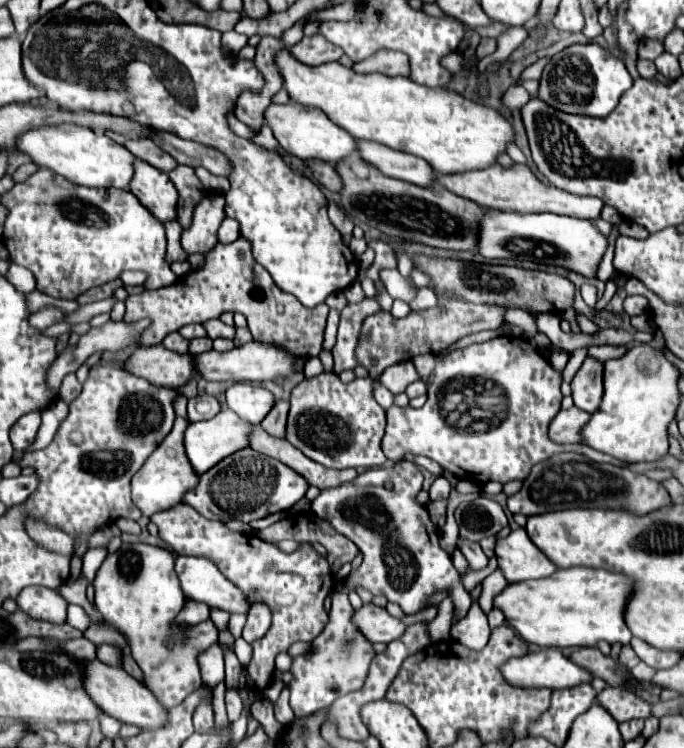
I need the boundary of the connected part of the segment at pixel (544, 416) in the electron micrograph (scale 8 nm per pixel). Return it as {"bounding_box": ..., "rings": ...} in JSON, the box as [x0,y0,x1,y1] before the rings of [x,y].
{"bounding_box":[382,336,628,486],"rings":[[[500,336],[500,338],[492,338],[488,342],[480,342],[480,344],[470,344],[466,348],[458,348],[458,350],[450,352],[446,358],[442,358],[442,360],[436,360],[434,356],[424,356],[424,358],[422,356],[416,356],[416,358],[412,358],[412,362],[414,362],[416,370],[422,372],[422,380],[426,380],[426,384],[428,384],[428,400],[418,410],[414,410],[410,406],[408,408],[398,408],[396,405],[386,410],[388,426],[386,426],[386,434],[384,434],[384,440],[382,440],[382,450],[384,450],[384,454],[388,456],[390,462],[402,460],[402,454],[406,454],[406,452],[410,452],[410,454],[422,454],[422,456],[438,462],[444,470],[450,470],[458,478],[466,478],[466,480],[474,482],[476,486],[482,486],[482,484],[486,484],[490,480],[500,482],[500,484],[506,484],[506,482],[512,482],[512,480],[526,480],[526,476],[530,474],[530,470],[532,470],[534,464],[550,458],[556,452],[570,452],[570,450],[580,452],[580,454],[586,454],[586,456],[590,456],[596,462],[610,462],[614,466],[628,466],[628,464],[624,464],[624,462],[620,462],[620,460],[616,460],[612,456],[606,456],[606,454],[602,454],[602,452],[598,452],[598,450],[594,450],[594,448],[590,448],[586,444],[556,444],[556,442],[552,442],[548,438],[548,426],[550,426],[552,418],[558,414],[560,402],[562,402],[562,392],[560,392],[562,374],[556,368],[552,368],[552,364],[548,362],[548,358],[542,352],[538,352],[536,348],[532,348],[532,344],[526,338],[522,338],[522,336]]]}

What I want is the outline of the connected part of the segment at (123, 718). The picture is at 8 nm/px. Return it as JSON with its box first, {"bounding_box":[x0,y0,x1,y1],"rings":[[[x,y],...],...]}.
{"bounding_box":[86,658,166,730],"rings":[[[98,658],[86,660],[86,694],[94,698],[94,702],[98,704],[98,708],[102,708],[104,714],[124,724],[134,724],[142,730],[158,730],[166,724],[166,710],[156,702],[154,694],[146,686],[142,686],[122,668],[108,666]]]}

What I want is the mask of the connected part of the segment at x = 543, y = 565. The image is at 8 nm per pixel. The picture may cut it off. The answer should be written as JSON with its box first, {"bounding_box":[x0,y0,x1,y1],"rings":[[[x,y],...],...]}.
{"bounding_box":[494,528,556,582],"rings":[[[524,528],[512,530],[508,536],[498,538],[494,554],[506,582],[546,578],[556,572],[556,566],[532,544]]]}

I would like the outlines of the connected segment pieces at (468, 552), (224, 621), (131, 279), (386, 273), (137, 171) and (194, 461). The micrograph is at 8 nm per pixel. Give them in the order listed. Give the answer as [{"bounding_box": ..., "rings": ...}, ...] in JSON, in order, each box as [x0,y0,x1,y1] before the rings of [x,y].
[{"bounding_box":[458,536,488,570],"rings":[[[458,536],[458,548],[462,550],[462,554],[464,554],[464,558],[468,560],[468,564],[470,564],[472,570],[482,570],[482,568],[486,568],[488,558],[486,558],[486,554],[482,552],[482,548],[480,548],[478,542],[470,542],[470,540]]]},{"bounding_box":[210,608,230,631],"rings":[[[210,608],[210,618],[212,618],[212,622],[218,631],[222,631],[228,625],[230,614],[224,612],[224,610],[220,610],[220,608]]]},{"bounding_box":[120,272,148,286],"rings":[[[124,272],[124,274],[120,276],[120,280],[122,280],[124,284],[132,284],[132,286],[140,286],[140,284],[144,284],[146,278],[148,278],[146,272]]]},{"bounding_box":[380,270,416,302],"rings":[[[380,270],[380,280],[384,284],[384,288],[388,290],[388,294],[392,298],[400,298],[404,302],[410,302],[416,292],[410,288],[410,284],[400,276],[398,270]]]},{"bounding_box":[130,160,178,222],"rings":[[[134,160],[134,180],[130,180],[130,192],[146,206],[160,222],[176,218],[178,192],[170,182],[168,174],[146,164],[144,160]]]},{"bounding_box":[184,410,252,474],"rings":[[[222,410],[218,412],[214,418],[210,420],[204,420],[204,422],[192,422],[188,424],[186,428],[186,438],[184,438],[184,444],[186,444],[186,454],[188,454],[188,460],[190,464],[194,466],[194,470],[198,474],[210,470],[214,464],[218,464],[222,458],[242,450],[248,446],[250,442],[250,428],[252,424],[242,420],[238,414],[230,412],[230,410]]]}]

